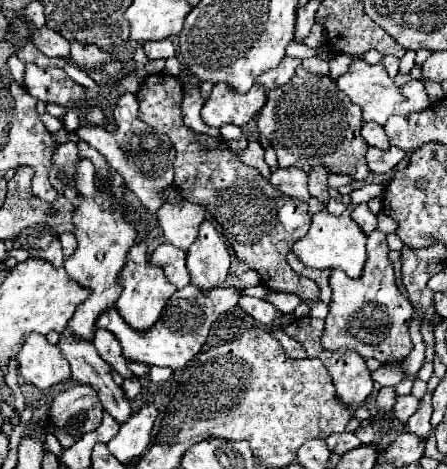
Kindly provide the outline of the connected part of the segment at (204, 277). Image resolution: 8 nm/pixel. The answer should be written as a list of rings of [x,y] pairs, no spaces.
[[[203,221],[199,237],[187,249],[187,271],[191,285],[201,287],[203,293],[223,285],[231,265],[231,255],[215,231],[213,223]]]

